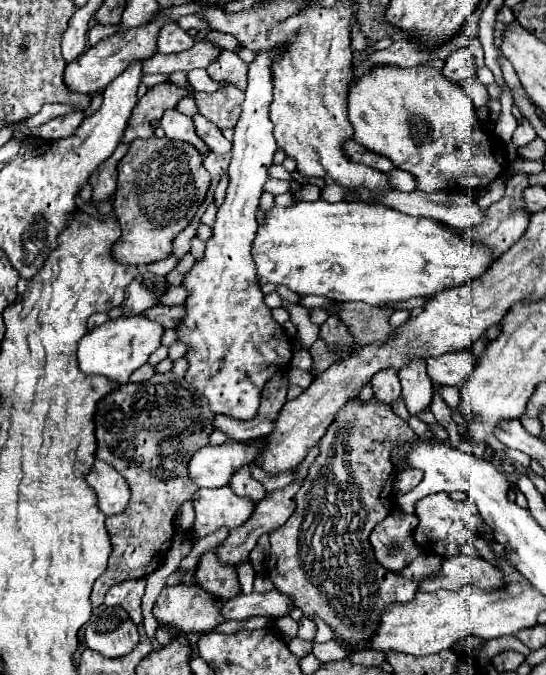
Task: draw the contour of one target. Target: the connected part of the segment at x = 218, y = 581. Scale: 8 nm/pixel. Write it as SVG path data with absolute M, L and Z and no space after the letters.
M212 548L208 554L202 554L198 558L196 584L204 586L204 590L208 590L224 600L242 594L234 564L220 562L220 558L214 554L214 550L216 548Z

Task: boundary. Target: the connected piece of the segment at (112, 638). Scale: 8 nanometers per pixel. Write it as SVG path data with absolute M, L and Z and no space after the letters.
M104 608L98 612L96 620L86 626L84 638L88 648L106 658L118 658L138 644L140 634L124 608Z

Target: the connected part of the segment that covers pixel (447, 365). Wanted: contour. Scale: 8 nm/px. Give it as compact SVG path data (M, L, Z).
M468 348L468 350L444 354L440 358L428 358L426 368L428 368L428 376L434 382L460 388L460 382L464 382L464 378L468 378L468 374L476 366L476 362L478 360L472 354L472 348Z

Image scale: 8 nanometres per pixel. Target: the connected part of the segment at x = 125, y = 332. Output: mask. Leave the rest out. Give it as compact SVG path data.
M120 316L118 320L108 320L106 324L90 330L78 344L78 362L84 374L102 374L118 384L126 384L130 374L144 366L150 354L162 344L164 326L152 322L144 316Z

